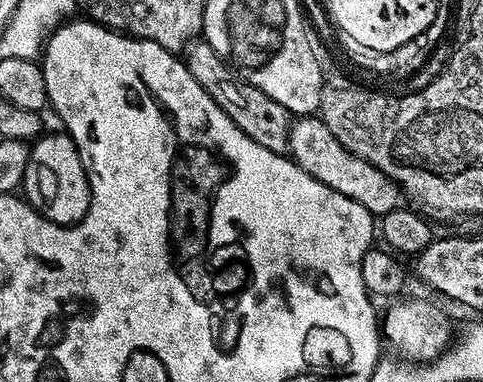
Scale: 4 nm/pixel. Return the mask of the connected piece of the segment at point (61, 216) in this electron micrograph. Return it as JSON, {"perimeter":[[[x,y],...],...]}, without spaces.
{"perimeter":[[[45,133],[31,143],[22,194],[28,205],[46,220],[59,226],[74,226],[86,216],[92,193],[88,187],[88,173],[84,170],[71,134],[59,133]]]}

